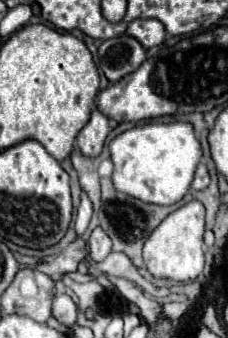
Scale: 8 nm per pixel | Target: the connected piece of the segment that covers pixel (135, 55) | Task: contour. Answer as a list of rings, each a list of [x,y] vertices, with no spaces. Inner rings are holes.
[[[120,35],[102,41],[98,47],[98,65],[110,83],[120,81],[124,75],[136,71],[146,59],[146,49],[138,39]]]

